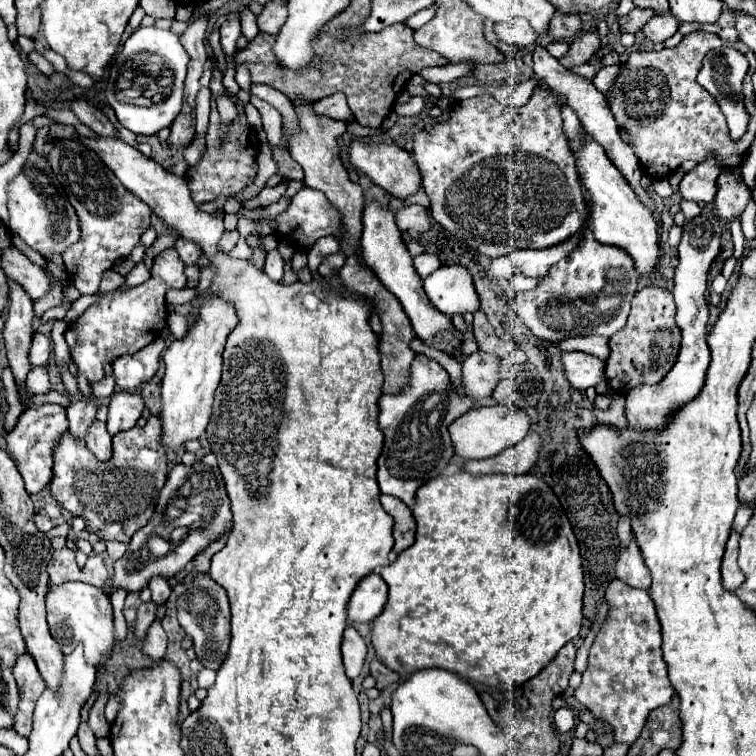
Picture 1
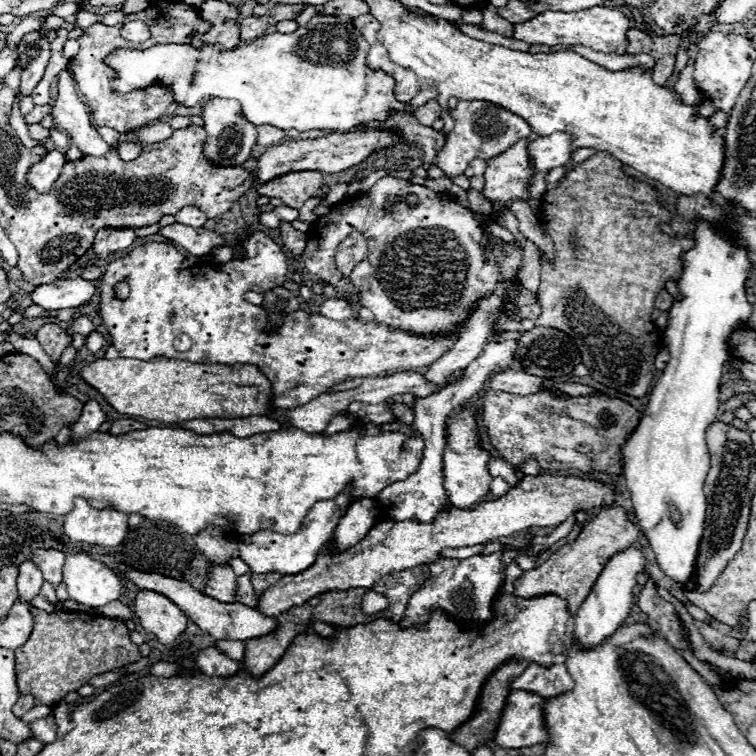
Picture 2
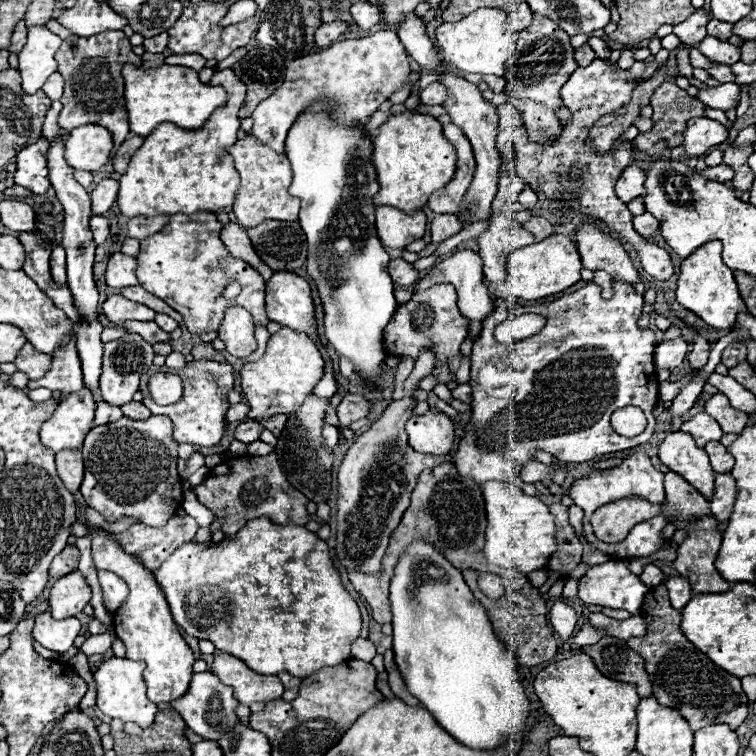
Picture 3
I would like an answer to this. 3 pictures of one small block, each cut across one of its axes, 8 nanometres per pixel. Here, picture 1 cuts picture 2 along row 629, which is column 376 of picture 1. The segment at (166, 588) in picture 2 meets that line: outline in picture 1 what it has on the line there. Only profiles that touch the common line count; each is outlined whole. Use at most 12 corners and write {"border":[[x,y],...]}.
{"border":[[366,202],[360,244],[366,264],[400,300],[431,347],[454,328],[436,312],[400,238],[394,214]]}

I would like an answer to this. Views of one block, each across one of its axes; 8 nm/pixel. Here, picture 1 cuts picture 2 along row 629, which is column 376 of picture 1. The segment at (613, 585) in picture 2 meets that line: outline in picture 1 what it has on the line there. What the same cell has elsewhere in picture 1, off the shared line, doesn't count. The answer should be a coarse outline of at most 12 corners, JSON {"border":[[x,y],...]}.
{"border":[[368,574],[348,602],[350,622],[370,624],[388,600],[386,582]]}

